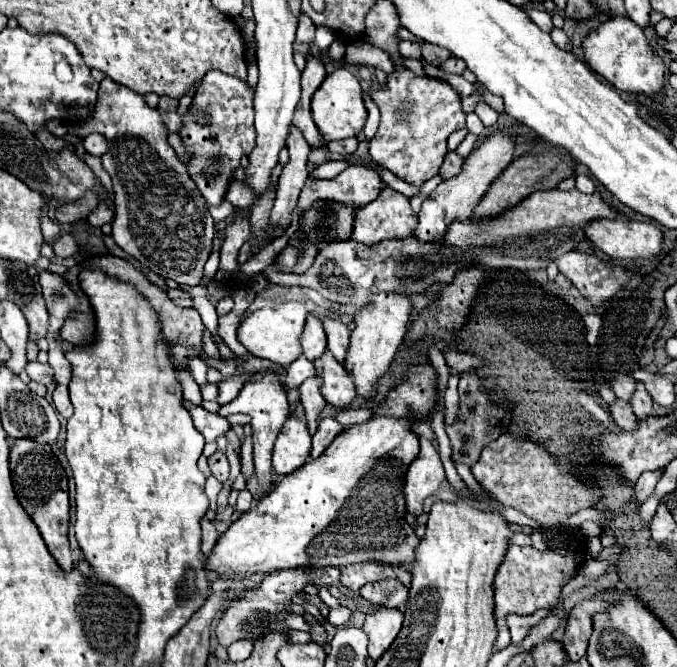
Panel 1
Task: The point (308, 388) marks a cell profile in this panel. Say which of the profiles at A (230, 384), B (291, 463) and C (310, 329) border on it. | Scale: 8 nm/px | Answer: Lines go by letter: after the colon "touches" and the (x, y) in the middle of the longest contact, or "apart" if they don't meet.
A: apart
B: touches (308, 430)
C: apart

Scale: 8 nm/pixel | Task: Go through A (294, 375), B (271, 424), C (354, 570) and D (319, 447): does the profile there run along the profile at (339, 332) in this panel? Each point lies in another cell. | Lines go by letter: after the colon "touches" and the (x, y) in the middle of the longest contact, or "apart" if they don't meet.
A: apart
B: apart
C: apart
D: apart

